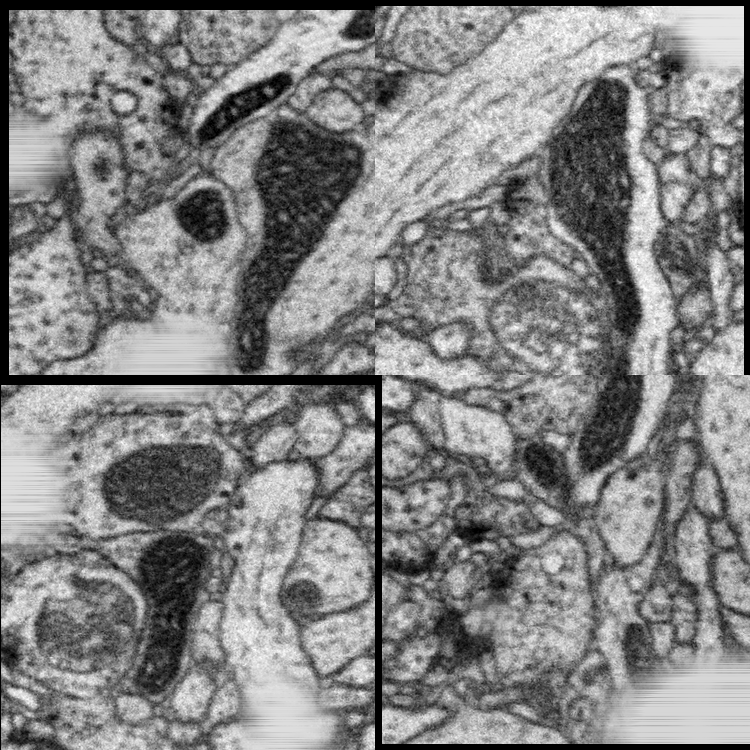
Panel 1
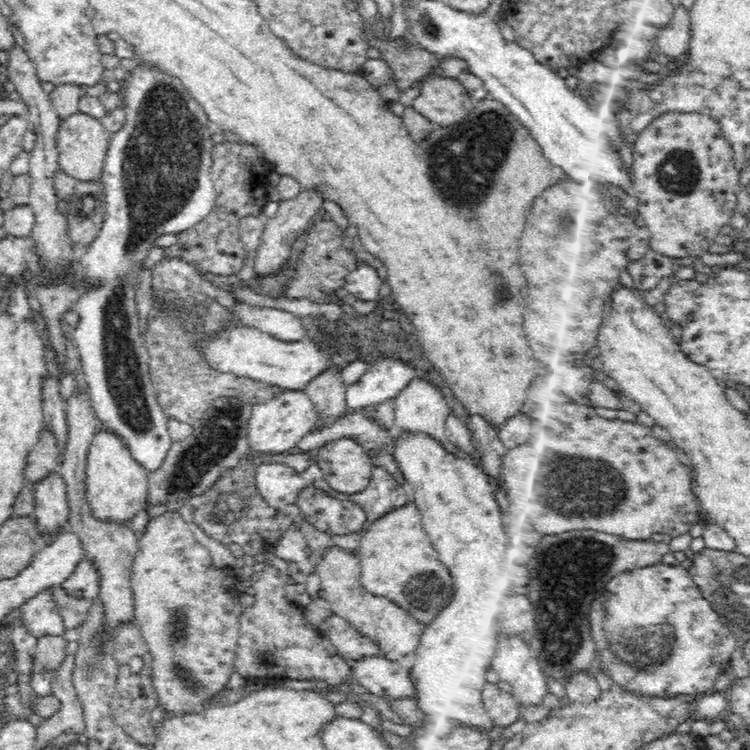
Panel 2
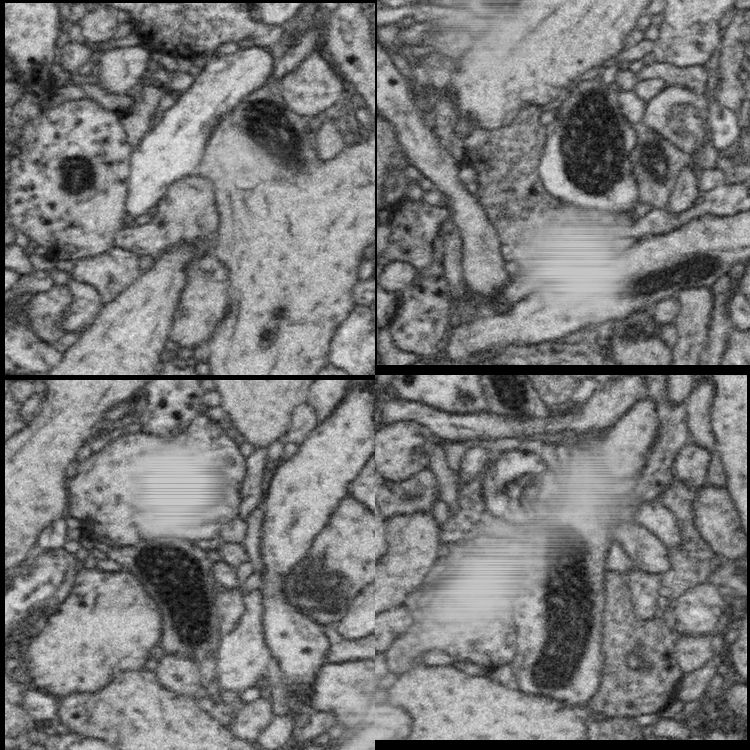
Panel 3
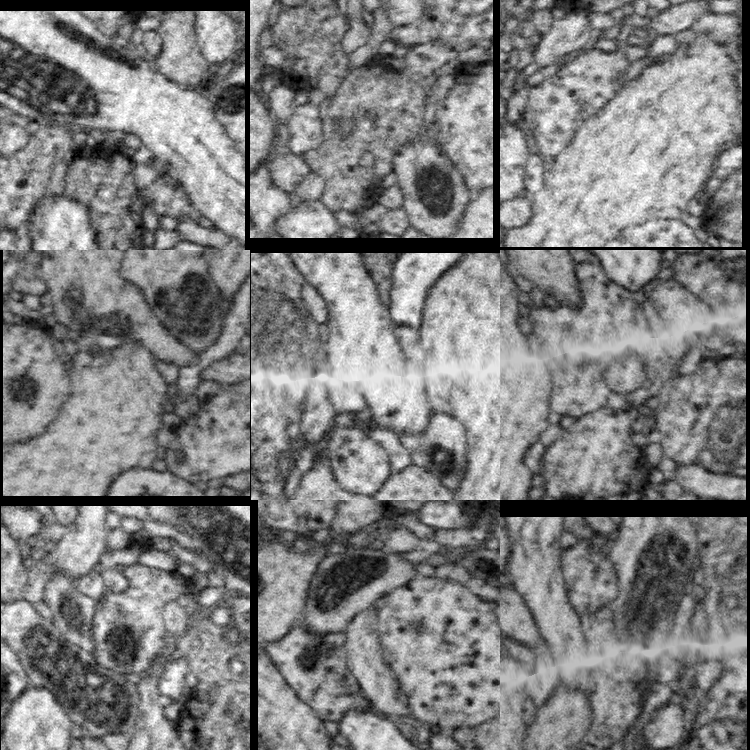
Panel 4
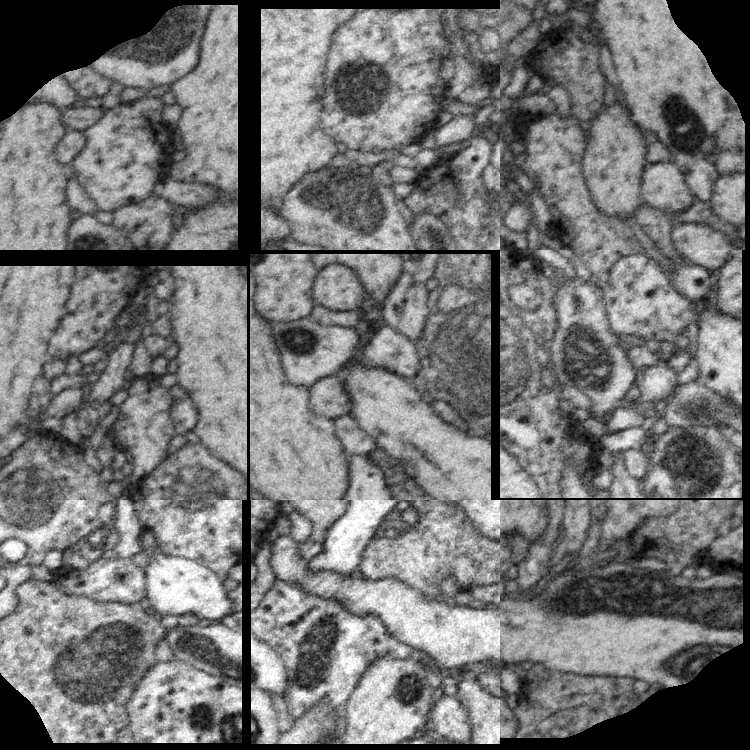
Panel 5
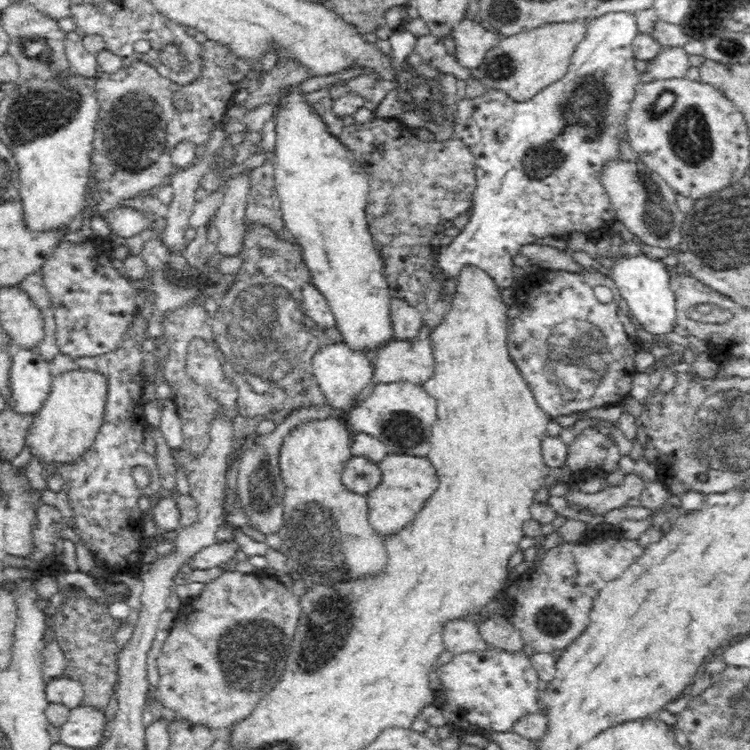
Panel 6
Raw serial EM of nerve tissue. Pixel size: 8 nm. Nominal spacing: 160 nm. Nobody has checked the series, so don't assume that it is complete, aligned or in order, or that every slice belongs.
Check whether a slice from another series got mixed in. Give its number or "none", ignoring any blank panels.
none

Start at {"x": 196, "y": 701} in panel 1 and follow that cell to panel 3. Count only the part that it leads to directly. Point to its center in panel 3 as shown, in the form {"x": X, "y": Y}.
{"x": 241, "y": 659}

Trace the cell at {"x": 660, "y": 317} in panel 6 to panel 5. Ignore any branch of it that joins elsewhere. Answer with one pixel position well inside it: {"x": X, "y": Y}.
{"x": 177, "y": 586}

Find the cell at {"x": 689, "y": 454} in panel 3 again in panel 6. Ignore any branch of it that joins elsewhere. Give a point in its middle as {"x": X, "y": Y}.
{"x": 31, "y": 380}

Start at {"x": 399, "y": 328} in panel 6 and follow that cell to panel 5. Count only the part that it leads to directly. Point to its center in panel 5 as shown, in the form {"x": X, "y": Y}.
{"x": 353, "y": 441}

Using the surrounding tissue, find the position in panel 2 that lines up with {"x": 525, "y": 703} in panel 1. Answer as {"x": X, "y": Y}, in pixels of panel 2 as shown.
{"x": 198, "y": 699}

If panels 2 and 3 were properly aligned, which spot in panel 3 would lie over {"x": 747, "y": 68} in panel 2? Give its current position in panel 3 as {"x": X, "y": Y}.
{"x": 9, "y": 75}

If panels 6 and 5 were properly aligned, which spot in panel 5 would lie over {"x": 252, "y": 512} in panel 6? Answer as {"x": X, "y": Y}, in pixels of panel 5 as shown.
{"x": 428, "y": 205}

